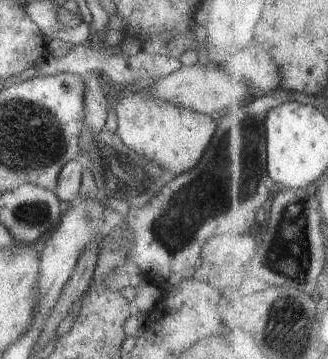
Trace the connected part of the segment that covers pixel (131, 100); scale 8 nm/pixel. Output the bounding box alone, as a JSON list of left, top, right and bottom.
[113,90,217,175]

